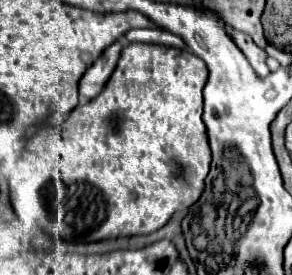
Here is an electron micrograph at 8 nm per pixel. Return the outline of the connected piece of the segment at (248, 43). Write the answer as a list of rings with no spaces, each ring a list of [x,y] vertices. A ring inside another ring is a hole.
[[[230,27],[228,31],[230,31],[230,35],[236,39],[236,45],[242,49],[242,53],[246,55],[248,63],[252,65],[252,69],[254,69],[260,77],[270,75],[270,69],[268,69],[266,63],[264,63],[264,61],[266,61],[266,51],[260,49],[260,47],[250,39],[250,35],[240,33],[240,31],[234,31],[232,27]]]

